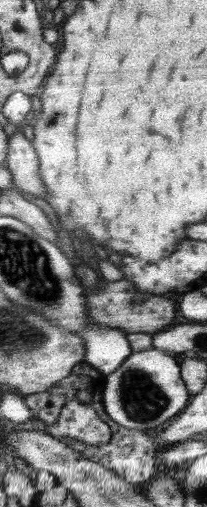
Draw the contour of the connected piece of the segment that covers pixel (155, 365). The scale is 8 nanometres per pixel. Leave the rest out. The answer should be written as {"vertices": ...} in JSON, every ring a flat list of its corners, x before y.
{"vertices":[[157,349,132,353,124,365,106,376,102,402,105,413,115,423,144,432,155,429,188,406,189,393,180,376,180,364]]}

